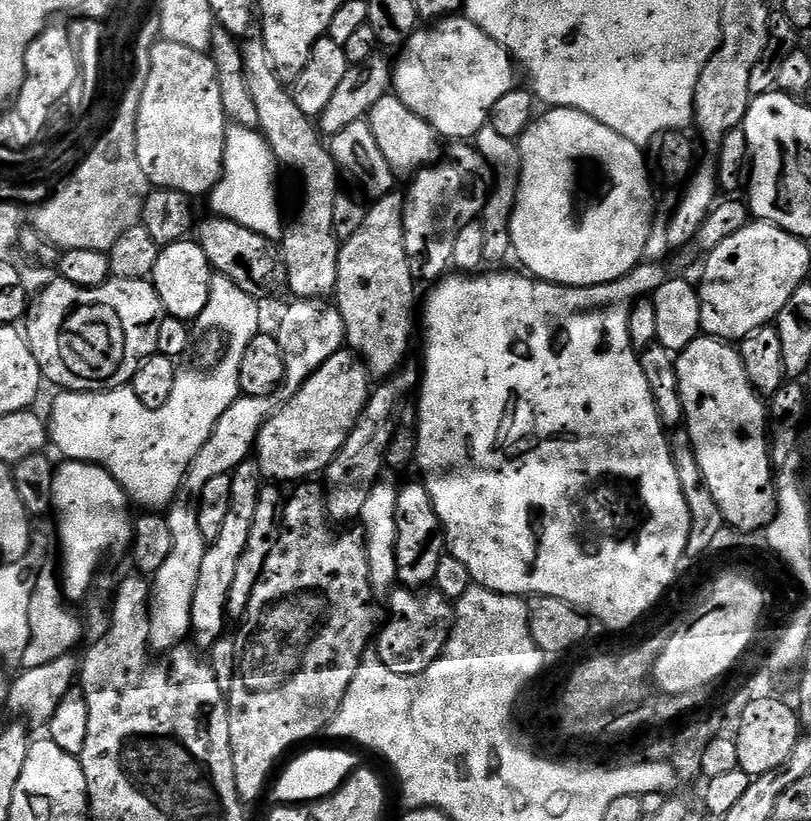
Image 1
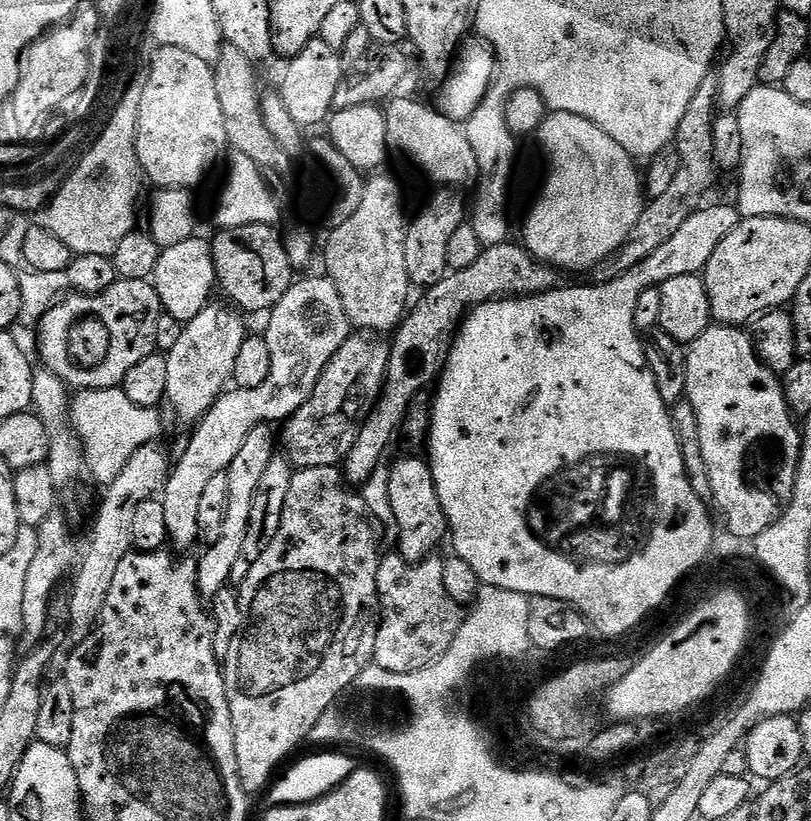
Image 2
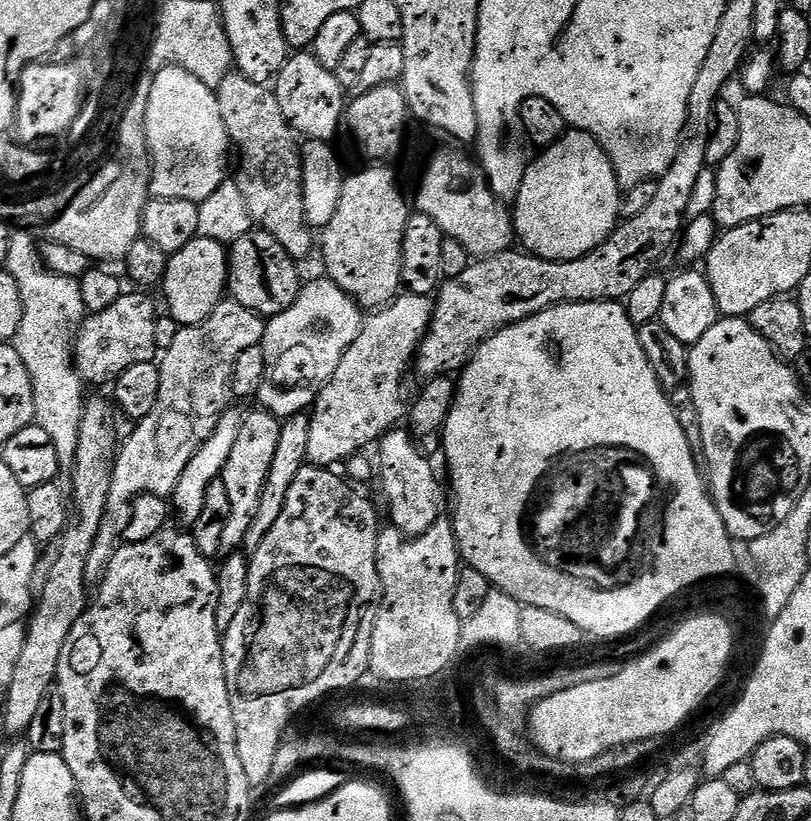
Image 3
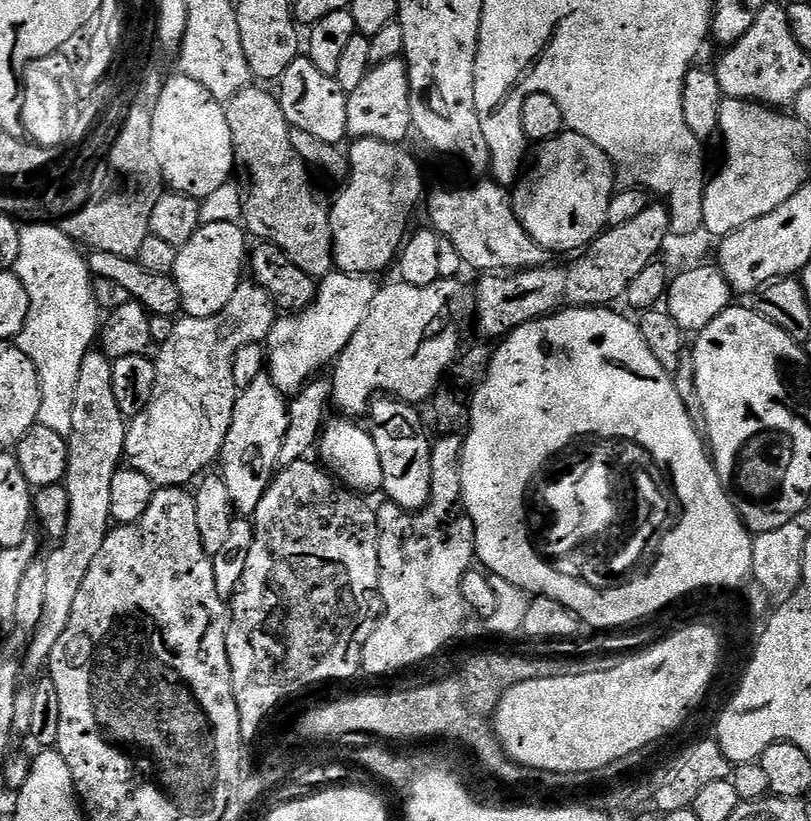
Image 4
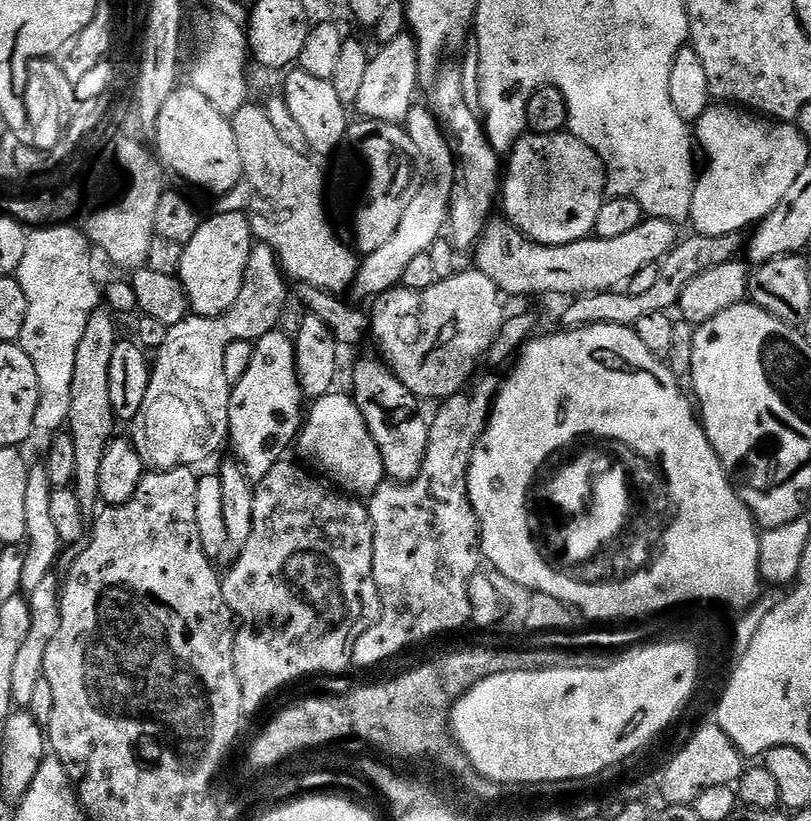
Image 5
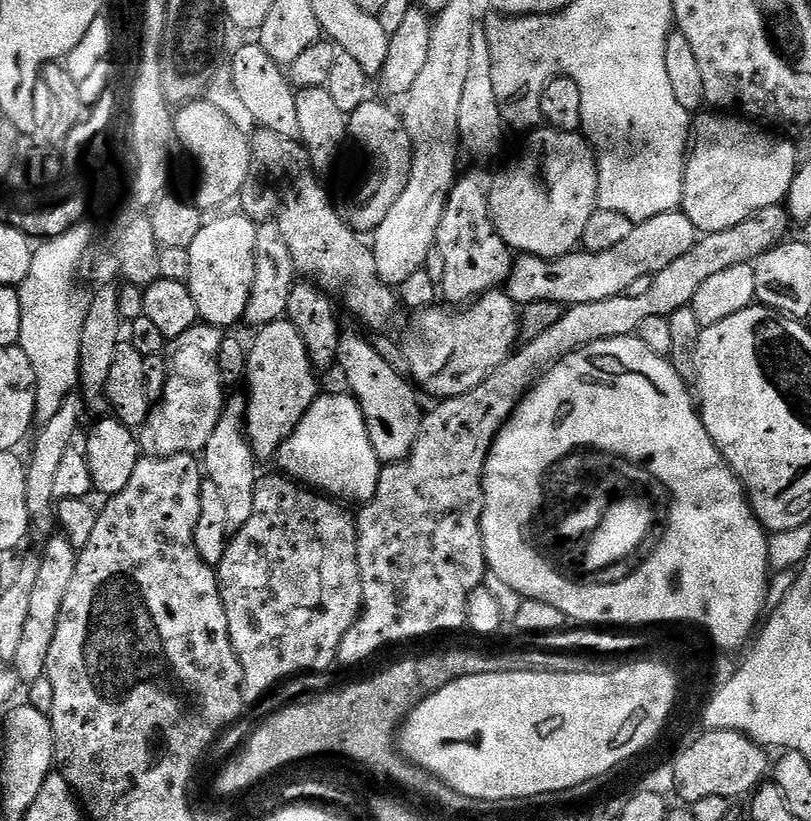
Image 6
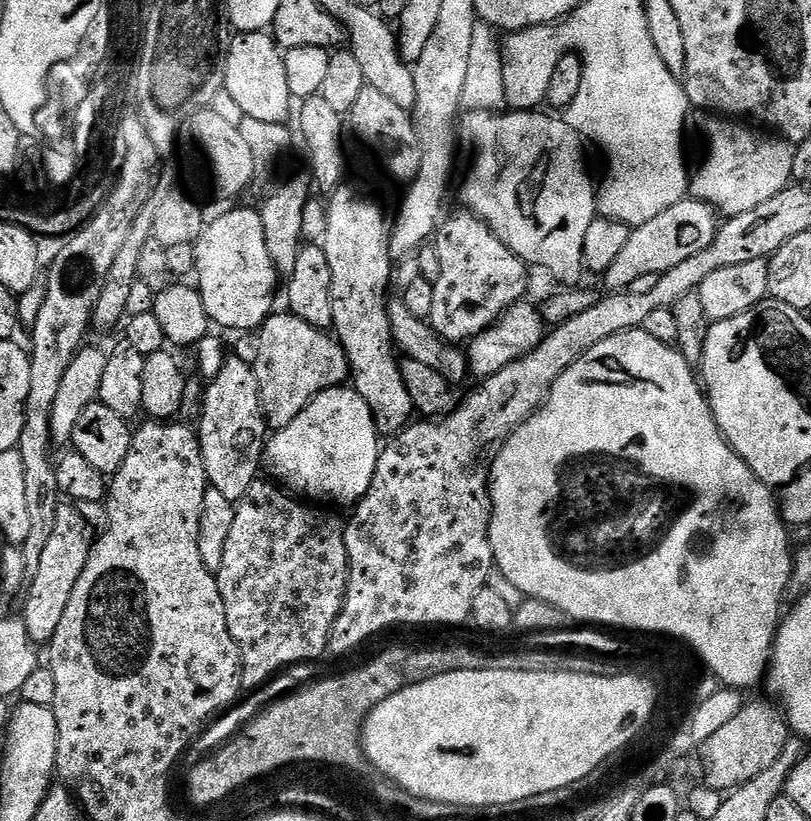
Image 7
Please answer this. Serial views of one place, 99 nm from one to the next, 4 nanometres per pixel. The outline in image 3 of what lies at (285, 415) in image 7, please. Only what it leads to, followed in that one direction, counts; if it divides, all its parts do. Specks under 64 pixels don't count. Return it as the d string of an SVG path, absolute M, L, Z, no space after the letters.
M267 410L255 411L241 419L238 442L234 442L234 450L230 450L230 458L226 458L226 466L222 473L226 482L226 494L230 498L230 519L226 521L226 531L222 534L220 547L221 553L224 554L231 554L243 545L246 530L250 530L250 522L254 522L258 514L262 486L266 486L270 465L273 464L274 453L278 450L281 417Z

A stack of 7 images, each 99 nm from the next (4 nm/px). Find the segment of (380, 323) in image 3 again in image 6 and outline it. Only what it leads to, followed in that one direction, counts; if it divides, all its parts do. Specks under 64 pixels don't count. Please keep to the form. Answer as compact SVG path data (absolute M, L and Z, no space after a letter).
M504 290L487 292L485 296L479 296L476 301L459 310L452 306L440 307L422 308L415 313L412 337L406 340L406 347L412 366L411 379L418 385L419 391L429 392L440 400L449 400L486 382L486 378L494 374L494 370L498 370L498 366L502 366L502 362L506 362L506 358L512 355L520 340L522 312Z

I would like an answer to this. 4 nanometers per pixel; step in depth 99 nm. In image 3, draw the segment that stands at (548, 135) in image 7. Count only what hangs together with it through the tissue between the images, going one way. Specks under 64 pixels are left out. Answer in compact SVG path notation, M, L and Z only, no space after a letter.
M568 130L547 145L544 152L524 169L524 181L515 193L514 236L522 243L523 251L543 260L573 260L590 254L614 231L622 220L622 189L616 167L603 144L588 132Z

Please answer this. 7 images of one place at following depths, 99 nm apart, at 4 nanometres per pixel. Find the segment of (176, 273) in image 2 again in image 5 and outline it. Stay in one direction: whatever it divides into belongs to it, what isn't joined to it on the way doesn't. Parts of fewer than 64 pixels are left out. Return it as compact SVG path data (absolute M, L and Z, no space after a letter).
M216 212L198 226L198 234L184 245L180 281L188 295L191 311L197 316L220 316L228 312L244 285L250 254L254 247L252 227L244 212Z

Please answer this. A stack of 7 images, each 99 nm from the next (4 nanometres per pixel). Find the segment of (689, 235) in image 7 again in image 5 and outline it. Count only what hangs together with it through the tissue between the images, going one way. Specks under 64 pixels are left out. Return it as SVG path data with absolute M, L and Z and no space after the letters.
M493 218L488 221L488 228L474 249L475 267L482 274L486 274L486 278L491 278L499 286L501 293L509 297L512 295L575 298L585 296L588 292L611 292L627 286L634 274L638 274L638 270L646 270L646 266L651 264L659 265L664 257L669 256L678 243L676 228L677 225L673 221L646 218L641 224L634 226L634 230L622 234L622 238L589 238L569 244L539 244L521 234L507 219Z

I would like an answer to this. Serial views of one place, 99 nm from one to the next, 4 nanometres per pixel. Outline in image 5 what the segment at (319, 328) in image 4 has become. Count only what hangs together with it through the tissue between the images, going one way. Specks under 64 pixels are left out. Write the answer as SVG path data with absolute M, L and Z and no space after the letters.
M412 107L406 121L406 131L412 148L420 155L420 161L417 159L414 164L415 187L405 203L402 222L398 222L398 230L394 230L390 242L386 242L386 246L376 252L367 253L360 263L356 280L350 289L351 295L356 295L360 300L371 301L383 292L397 287L410 262L418 258L418 254L429 253L436 240L441 239L446 232L456 177L456 158L452 154L448 137L436 122L436 117L427 107L420 107Z

